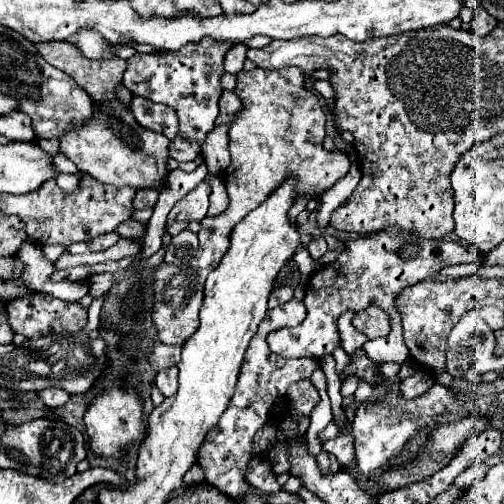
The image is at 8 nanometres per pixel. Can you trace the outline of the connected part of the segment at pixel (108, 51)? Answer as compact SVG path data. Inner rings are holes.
M78 31L78 35L74 35L74 39L68 39L70 43L74 43L76 47L82 49L82 53L88 57L88 59L114 59L118 57L110 43L98 35L96 31Z

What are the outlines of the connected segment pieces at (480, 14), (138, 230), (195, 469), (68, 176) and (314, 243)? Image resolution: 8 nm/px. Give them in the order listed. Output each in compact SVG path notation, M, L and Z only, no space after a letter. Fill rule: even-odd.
M478 7L478 9L474 11L474 19L472 19L470 31L474 31L474 35L486 37L496 25L498 25L498 21L496 21L484 7Z
M128 219L126 223L122 223L122 225L118 225L118 235L120 237L140 237L142 235L142 231L144 231L144 223L138 223L138 221L134 221L134 219Z
M196 463L184 476L184 484L188 486L203 483L203 469L199 463Z
M58 173L56 177L58 185L62 191L74 191L74 187L78 187L78 175L72 175L72 173Z
M322 235L314 237L314 239L310 241L310 245L308 245L308 251L310 251L310 255L312 255L314 259L322 257L322 255L326 253L326 249L328 249L328 245L326 245L326 239L324 239Z

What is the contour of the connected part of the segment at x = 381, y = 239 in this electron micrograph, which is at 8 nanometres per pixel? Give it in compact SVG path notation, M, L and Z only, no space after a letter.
M386 227L382 231L370 233L366 237L356 237L344 241L344 249L338 259L330 265L320 267L306 283L304 305L308 309L306 319L298 327L276 329L268 335L268 347L282 357L314 357L322 359L332 355L336 347L342 345L338 331L338 317L346 311L360 311L366 307L380 307L390 315L392 331L386 337L370 339L364 343L364 351L370 361L382 363L398 363L402 365L408 357L404 339L402 339L402 323L398 323L398 311L394 311L394 295L402 291L402 287L420 283L434 273L438 273L446 265L456 263L484 263L484 255L472 253L470 247L464 247L454 241L438 241L438 239L422 239L412 231L404 231L398 227Z

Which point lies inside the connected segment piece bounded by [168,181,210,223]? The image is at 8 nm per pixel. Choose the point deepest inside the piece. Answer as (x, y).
(194, 206)

